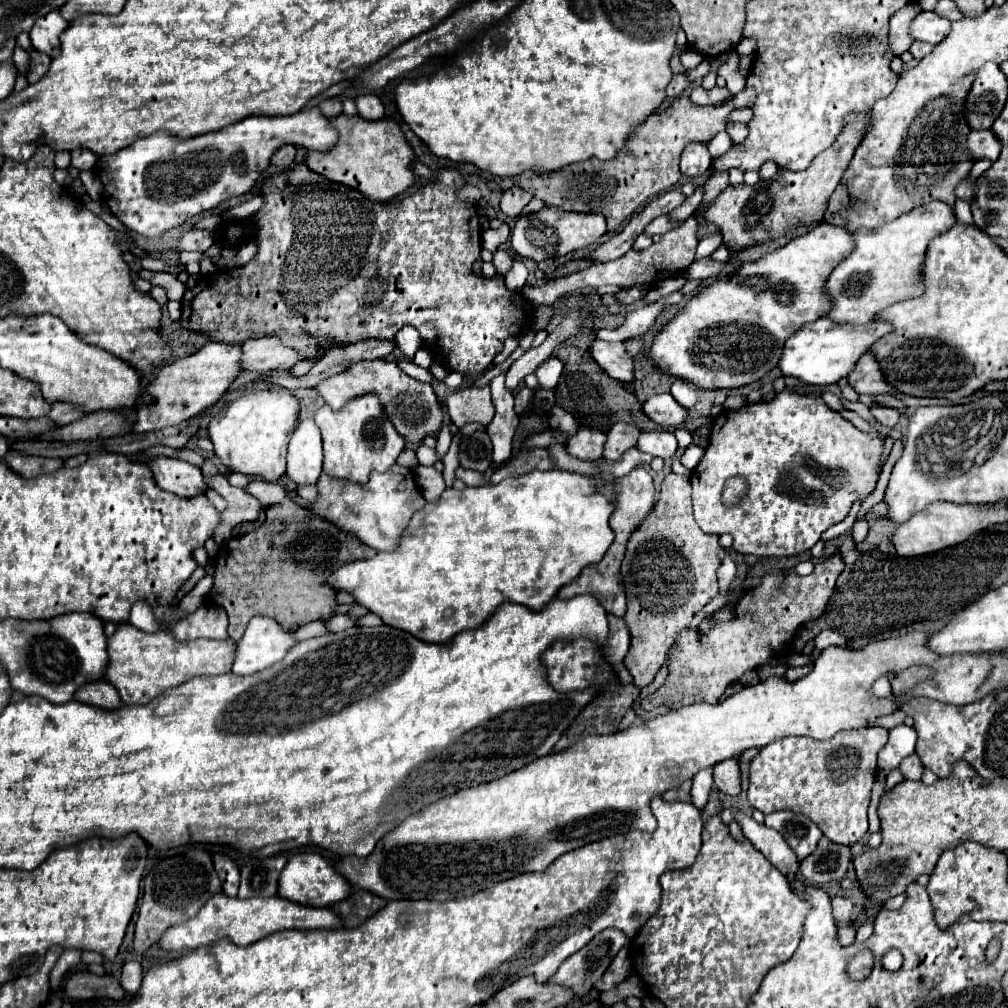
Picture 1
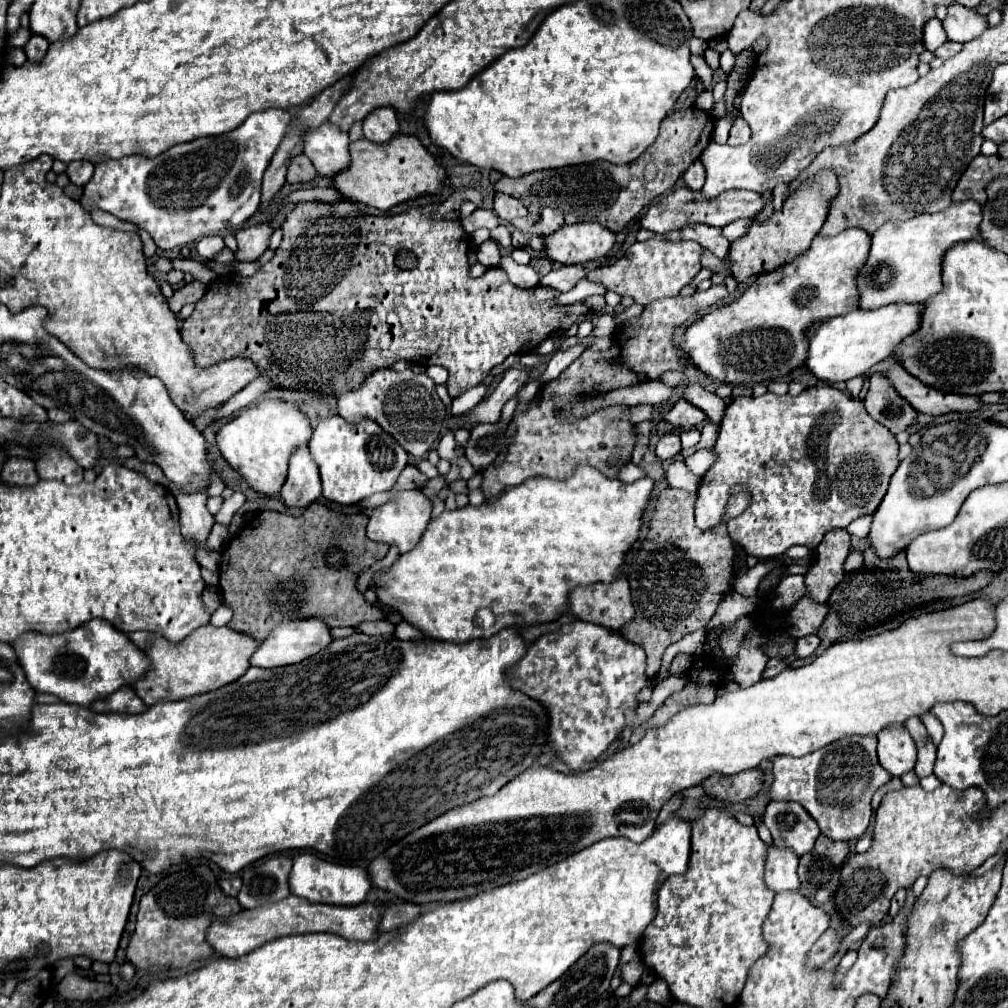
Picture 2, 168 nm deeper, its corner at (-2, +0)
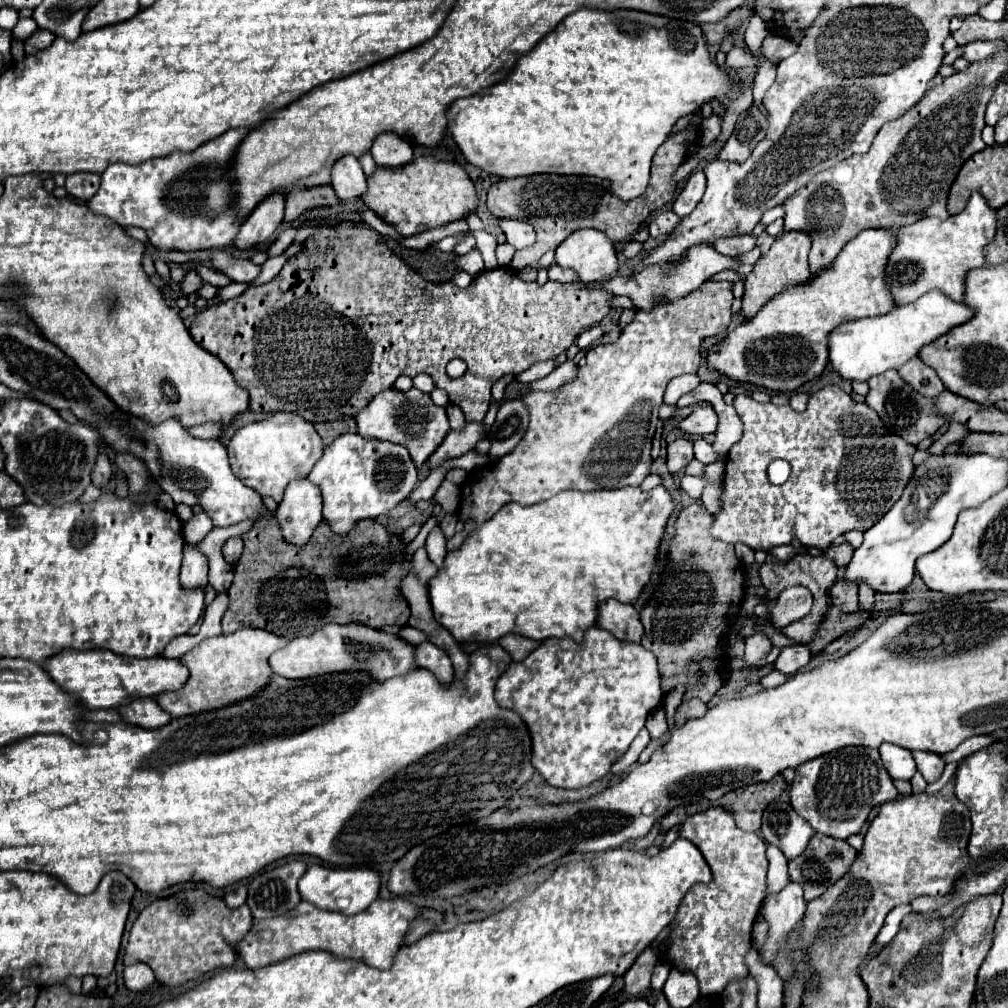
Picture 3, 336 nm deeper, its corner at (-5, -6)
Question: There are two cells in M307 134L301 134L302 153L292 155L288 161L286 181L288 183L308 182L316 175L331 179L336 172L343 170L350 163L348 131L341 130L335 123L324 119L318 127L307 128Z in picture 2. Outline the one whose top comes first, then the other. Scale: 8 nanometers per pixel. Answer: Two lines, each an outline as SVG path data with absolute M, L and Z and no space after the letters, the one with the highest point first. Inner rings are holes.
M324 119L318 127L307 128L301 134L302 153L311 160L317 173L331 179L350 163L348 131Z
M305 154L292 155L288 161L286 181L288 183L308 182L317 175L316 168Z

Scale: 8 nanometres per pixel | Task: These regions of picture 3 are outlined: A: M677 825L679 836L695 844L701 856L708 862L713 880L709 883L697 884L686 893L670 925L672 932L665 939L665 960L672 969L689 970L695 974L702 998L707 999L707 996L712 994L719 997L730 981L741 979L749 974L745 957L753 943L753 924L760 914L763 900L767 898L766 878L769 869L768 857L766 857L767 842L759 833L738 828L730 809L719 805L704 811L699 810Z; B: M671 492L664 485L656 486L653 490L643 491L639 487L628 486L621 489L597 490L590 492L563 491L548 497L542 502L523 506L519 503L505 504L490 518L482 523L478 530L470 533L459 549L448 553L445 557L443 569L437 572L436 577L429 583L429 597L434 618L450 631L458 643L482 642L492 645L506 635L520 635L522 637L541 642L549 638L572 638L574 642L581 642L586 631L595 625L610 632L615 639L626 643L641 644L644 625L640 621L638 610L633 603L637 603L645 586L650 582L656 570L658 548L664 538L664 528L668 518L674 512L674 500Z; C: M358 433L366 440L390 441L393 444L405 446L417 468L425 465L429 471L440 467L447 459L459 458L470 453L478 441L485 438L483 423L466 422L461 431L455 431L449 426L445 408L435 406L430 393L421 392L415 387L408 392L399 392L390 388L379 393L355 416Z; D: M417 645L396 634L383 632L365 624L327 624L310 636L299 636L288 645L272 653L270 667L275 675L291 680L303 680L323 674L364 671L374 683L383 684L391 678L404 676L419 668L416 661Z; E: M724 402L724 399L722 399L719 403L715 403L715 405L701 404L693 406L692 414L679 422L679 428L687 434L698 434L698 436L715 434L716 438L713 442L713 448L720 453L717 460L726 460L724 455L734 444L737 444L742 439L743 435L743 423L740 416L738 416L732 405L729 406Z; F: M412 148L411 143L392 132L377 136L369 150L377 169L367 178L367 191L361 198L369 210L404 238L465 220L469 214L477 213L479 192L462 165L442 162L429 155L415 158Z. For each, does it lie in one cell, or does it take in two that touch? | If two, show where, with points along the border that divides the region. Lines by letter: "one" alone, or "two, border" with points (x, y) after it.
A: one
B: two, border (632, 605), (615, 598), (604, 599), (597, 606), (597, 624)
C: two, border (450, 428), (444, 439), (426, 460), (426, 464)
D: one
E: two, border (713, 405), (712, 407), (718, 418), (715, 433)
F: two, border (415, 158), (405, 166), (396, 169), (377, 167)

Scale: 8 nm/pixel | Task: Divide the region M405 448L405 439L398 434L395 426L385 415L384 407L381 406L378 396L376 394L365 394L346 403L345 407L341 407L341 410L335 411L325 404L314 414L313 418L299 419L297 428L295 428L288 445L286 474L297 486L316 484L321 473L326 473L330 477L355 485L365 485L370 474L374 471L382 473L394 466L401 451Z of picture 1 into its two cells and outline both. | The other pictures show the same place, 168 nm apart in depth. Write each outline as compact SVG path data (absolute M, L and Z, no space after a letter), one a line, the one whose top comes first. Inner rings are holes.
M365 394L354 398L354 400L346 403L345 407L341 407L341 410L337 411L325 404L314 414L313 419L321 431L324 453L322 473L326 473L335 479L341 479L355 485L365 485L370 474L374 471L382 473L394 466L401 451L406 448L405 439L398 434L395 426L385 415L384 407L381 406L381 401L376 394Z
M299 419L288 445L287 476L297 486L314 485L321 477L323 460L321 431L314 419Z

